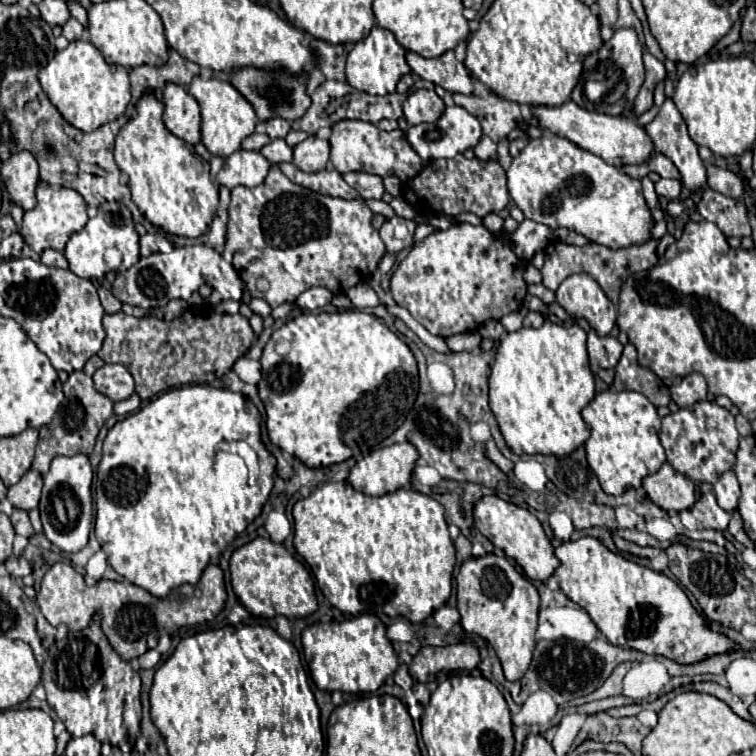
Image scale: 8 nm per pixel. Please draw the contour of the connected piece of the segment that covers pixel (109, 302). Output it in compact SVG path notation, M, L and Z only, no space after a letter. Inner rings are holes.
M99 286L99 298L101 298L101 304L107 314L115 314L121 310L121 302L103 286Z

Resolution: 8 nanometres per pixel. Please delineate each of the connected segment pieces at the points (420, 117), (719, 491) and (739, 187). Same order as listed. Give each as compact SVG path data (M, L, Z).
M415 90L403 102L403 114L409 126L417 126L421 122L435 122L443 110L445 104L434 90Z
M727 470L723 472L717 482L713 484L713 494L719 502L719 506L727 512L733 512L737 508L737 502L739 502L739 482L735 478L735 472L733 470Z
M707 164L707 186L737 200L743 200L745 196L741 178L735 172L725 168L715 168L713 164Z

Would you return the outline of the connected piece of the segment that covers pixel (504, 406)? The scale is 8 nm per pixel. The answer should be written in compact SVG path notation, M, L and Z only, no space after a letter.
M545 320L545 324L541 328L521 328L517 332L507 332L495 352L495 362L491 366L491 376L489 376L489 406L499 422L501 434L507 442L507 446L511 448L511 452L515 454L555 454L555 456L563 456L563 454L571 454L577 446L581 446L587 438L589 438L589 430L581 418L581 410L593 400L595 396L595 384L593 384L593 374L589 368L589 358L587 358L587 348L585 348L585 340L587 334L583 328L579 328L577 324L573 326L559 326L551 320Z

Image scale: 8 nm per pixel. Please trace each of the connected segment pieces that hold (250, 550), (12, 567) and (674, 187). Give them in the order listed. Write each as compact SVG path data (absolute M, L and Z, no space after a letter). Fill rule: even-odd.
M255 538L253 542L237 548L229 560L231 584L239 602L249 614L259 618L303 618L317 610L315 588L305 566L295 560L283 544L267 538Z
M15 556L7 558L5 568L7 568L7 572L9 572L13 578L23 578L23 576L31 574L31 564L29 564L23 556L19 556L19 558L15 558Z
M661 178L657 184L655 184L655 190L661 198L667 198L667 200L675 200L679 196L679 192L682 190L682 184L675 178Z

